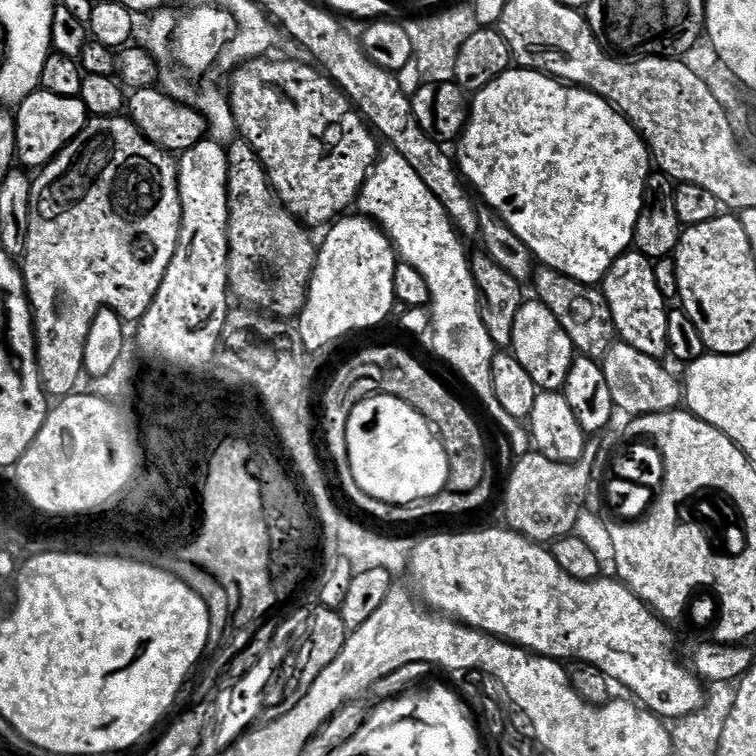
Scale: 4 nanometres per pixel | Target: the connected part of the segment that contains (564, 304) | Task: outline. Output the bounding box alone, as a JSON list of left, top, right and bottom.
[530,266,618,361]

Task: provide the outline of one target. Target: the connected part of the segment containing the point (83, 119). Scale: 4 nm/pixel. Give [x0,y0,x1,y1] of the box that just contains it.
[14,90,90,170]

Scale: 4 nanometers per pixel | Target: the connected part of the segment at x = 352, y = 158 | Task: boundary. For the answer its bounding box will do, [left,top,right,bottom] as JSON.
[231,59,378,226]

